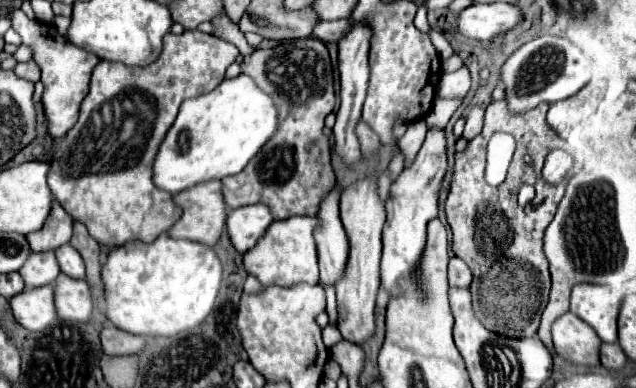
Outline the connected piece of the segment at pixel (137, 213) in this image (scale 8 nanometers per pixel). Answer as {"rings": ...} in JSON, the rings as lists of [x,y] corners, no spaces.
{"rings":[[[186,31],[182,35],[166,35],[160,59],[148,67],[128,67],[112,61],[100,61],[94,67],[90,91],[82,101],[78,123],[66,133],[66,137],[54,143],[48,185],[58,203],[76,217],[76,221],[84,223],[100,245],[124,245],[134,239],[150,243],[178,221],[180,207],[174,203],[172,193],[164,193],[152,185],[152,161],[156,157],[156,149],[160,149],[160,141],[164,141],[172,127],[180,103],[186,97],[198,97],[216,89],[238,55],[236,45],[230,41]]]}

